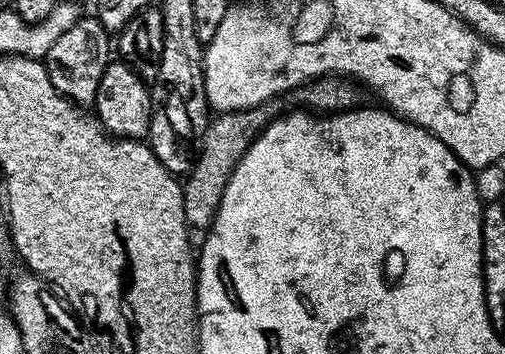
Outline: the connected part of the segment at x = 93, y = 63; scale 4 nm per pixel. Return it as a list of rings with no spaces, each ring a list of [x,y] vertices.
[[[82,16],[81,20],[75,23],[75,27],[69,28],[64,35],[59,35],[59,40],[51,46],[51,51],[47,51],[47,55],[43,58],[45,70],[55,87],[55,91],[59,91],[62,97],[65,97],[75,105],[82,107],[92,106],[95,95],[99,91],[99,79],[103,79],[103,71],[109,66],[111,60],[111,54],[109,54],[111,41],[108,41],[105,37],[108,37],[107,31],[102,27],[96,16]]]

